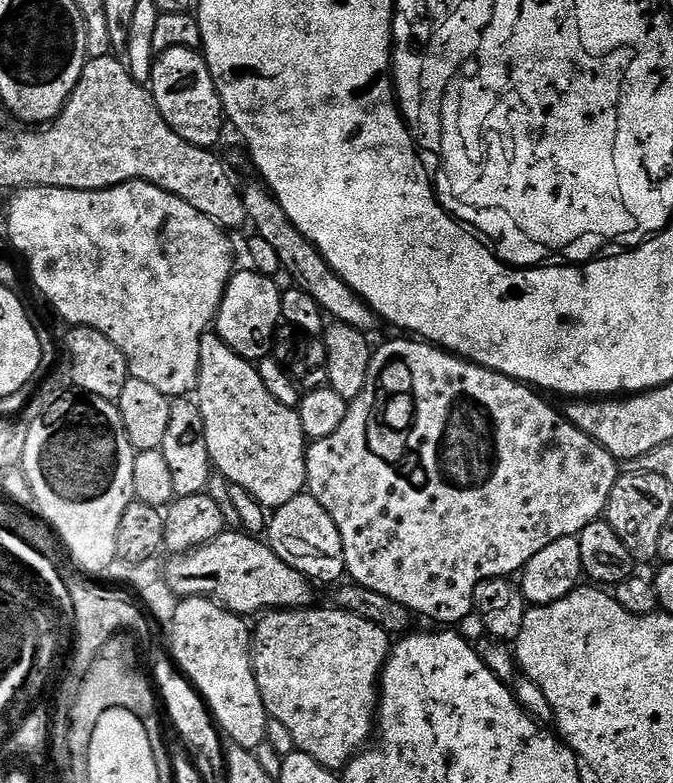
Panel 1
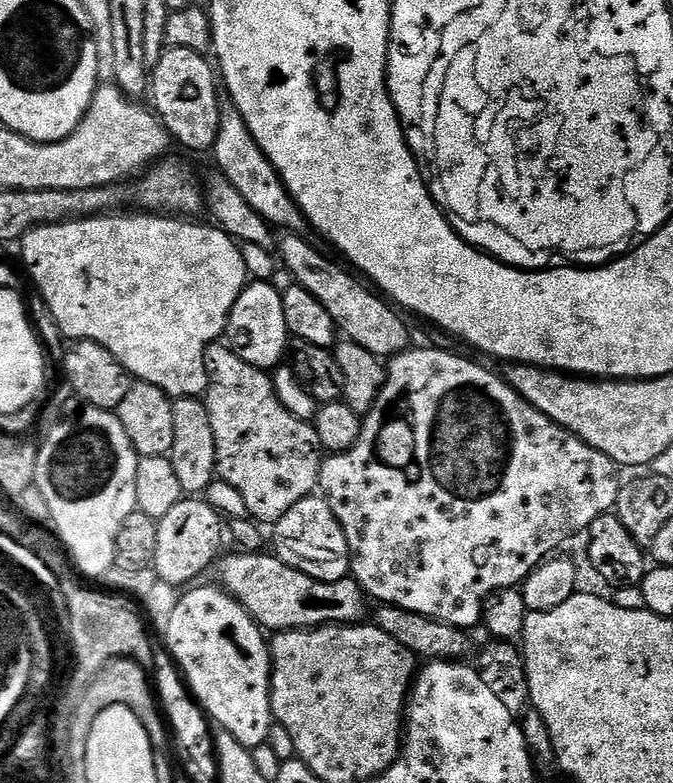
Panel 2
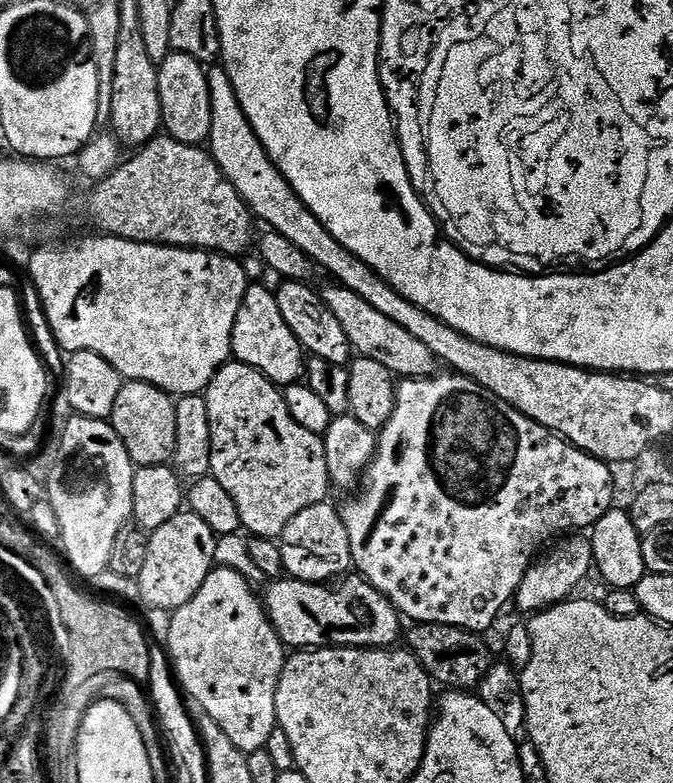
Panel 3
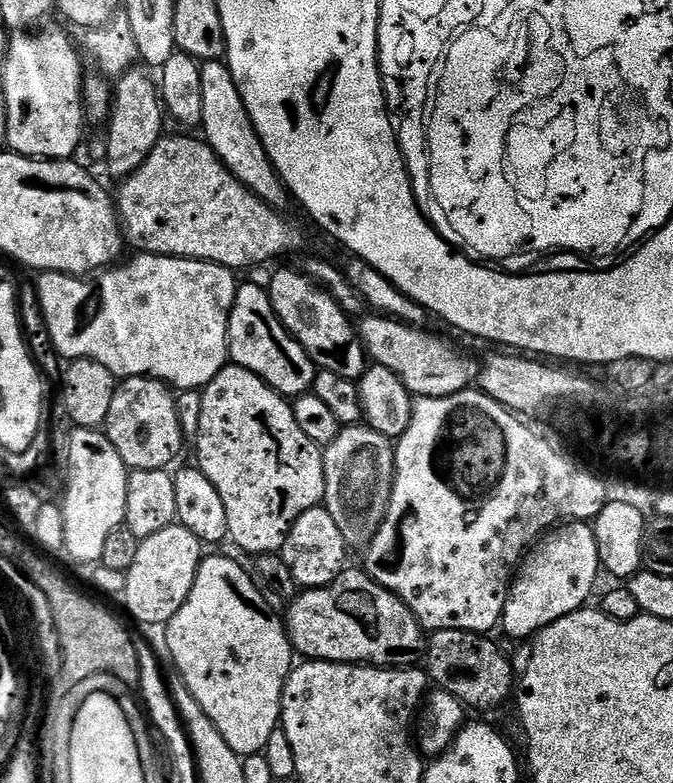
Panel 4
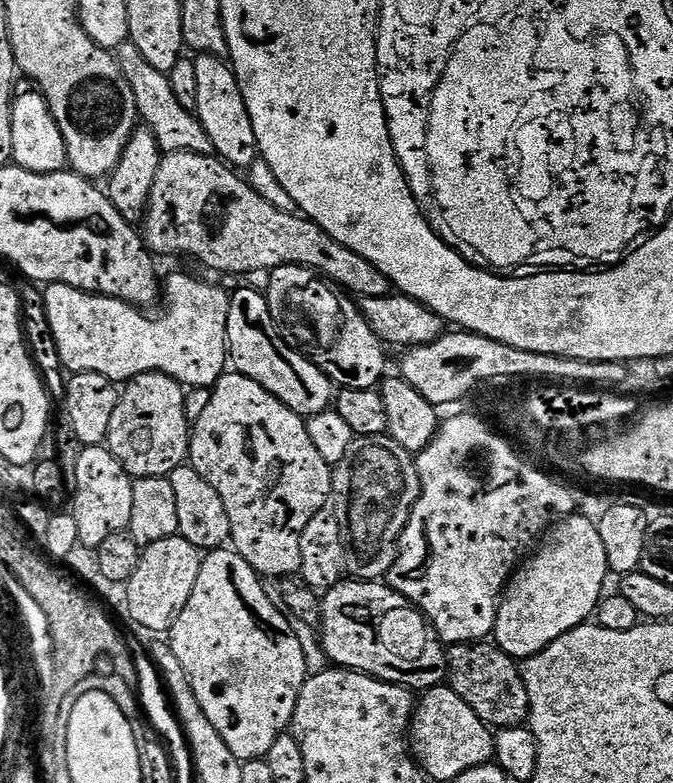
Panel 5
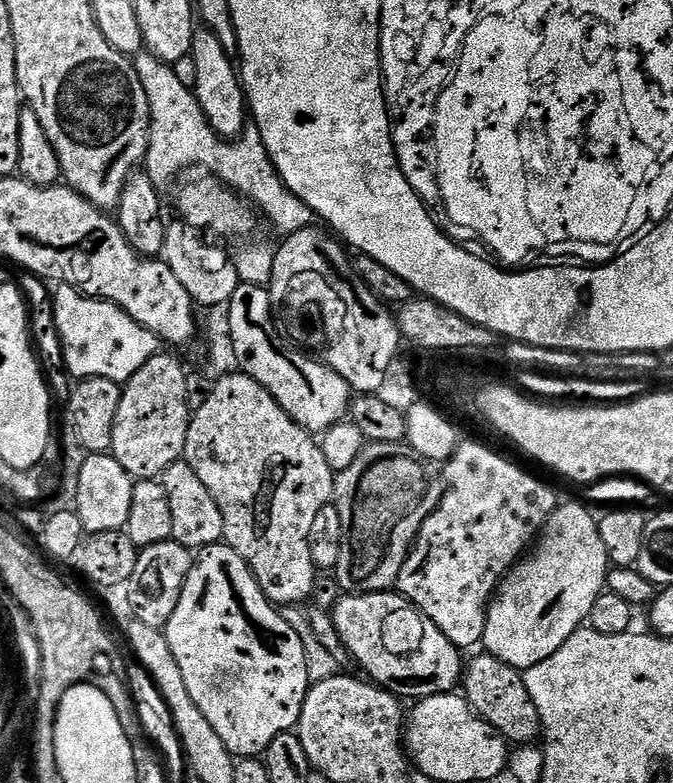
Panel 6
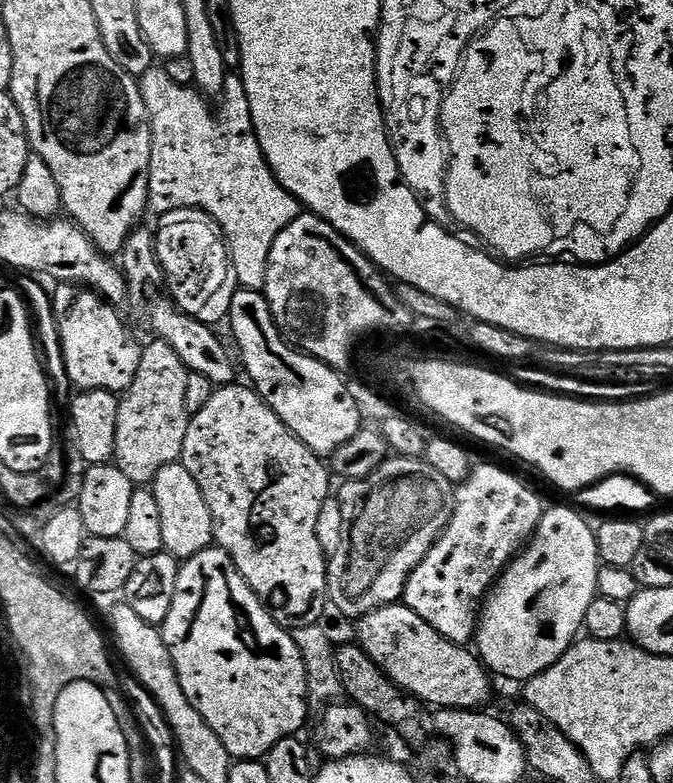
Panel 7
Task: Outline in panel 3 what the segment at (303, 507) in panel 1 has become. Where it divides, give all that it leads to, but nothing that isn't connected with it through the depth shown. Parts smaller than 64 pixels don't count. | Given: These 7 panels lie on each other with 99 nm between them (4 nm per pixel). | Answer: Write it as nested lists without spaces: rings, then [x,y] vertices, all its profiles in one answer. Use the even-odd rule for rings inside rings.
[[[324,501],[302,510],[287,524],[280,537],[285,571],[295,580],[327,583],[349,571],[352,564],[349,532],[340,511]]]

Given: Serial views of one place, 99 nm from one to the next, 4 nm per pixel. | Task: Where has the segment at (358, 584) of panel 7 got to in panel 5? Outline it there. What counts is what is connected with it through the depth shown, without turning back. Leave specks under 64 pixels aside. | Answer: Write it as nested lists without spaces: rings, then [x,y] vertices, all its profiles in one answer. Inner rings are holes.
[[[387,434],[383,436],[361,436],[353,439],[350,450],[346,450],[346,458],[342,458],[342,462],[335,465],[332,474],[332,495],[334,497],[334,509],[337,520],[341,524],[341,538],[347,556],[347,575],[354,580],[383,581],[388,575],[390,566],[394,566],[396,551],[400,548],[400,535],[420,497],[420,472],[416,469],[416,456],[413,453],[407,452],[402,446],[398,446],[398,442],[394,442],[392,437]]]

